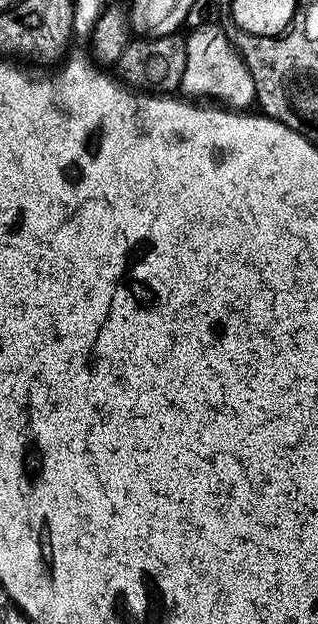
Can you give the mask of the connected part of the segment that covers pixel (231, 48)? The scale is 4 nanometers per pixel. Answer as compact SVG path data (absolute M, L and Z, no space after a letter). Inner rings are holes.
M214 27L200 28L189 34L187 40L188 59L180 88L181 94L192 99L197 93L200 96L197 98L210 101L214 99L216 101L213 102L233 112L251 110L257 102L258 95L251 69L229 38L217 41L218 33L216 30L218 29ZM200 49L202 49L202 53L200 53Z

